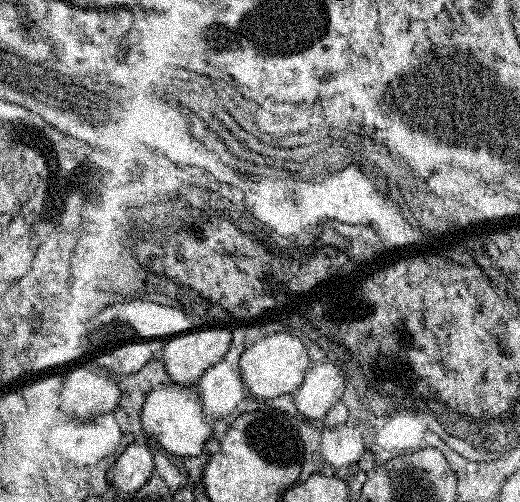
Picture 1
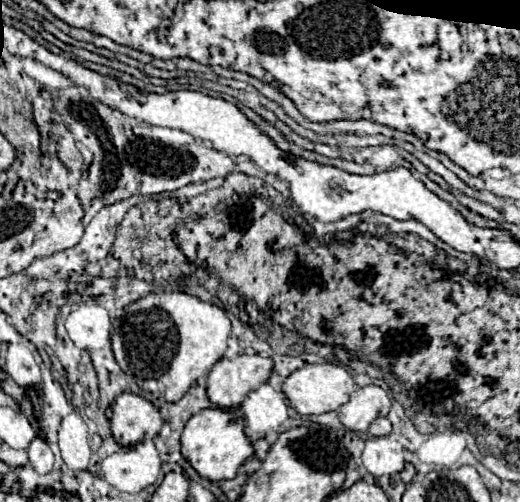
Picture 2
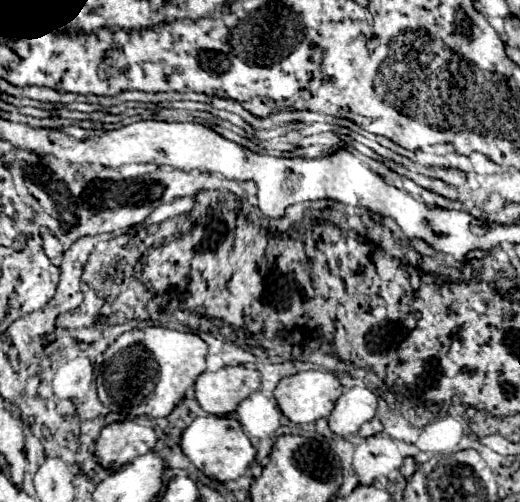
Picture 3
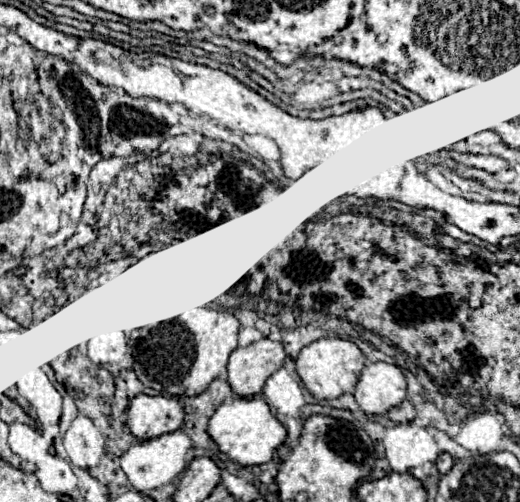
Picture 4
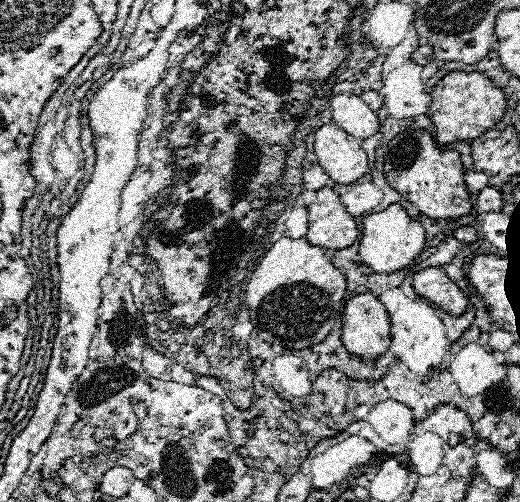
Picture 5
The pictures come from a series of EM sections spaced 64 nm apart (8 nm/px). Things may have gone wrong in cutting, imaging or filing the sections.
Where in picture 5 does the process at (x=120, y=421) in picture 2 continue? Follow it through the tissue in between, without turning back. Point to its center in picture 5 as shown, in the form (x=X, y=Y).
(x=365, y=328)

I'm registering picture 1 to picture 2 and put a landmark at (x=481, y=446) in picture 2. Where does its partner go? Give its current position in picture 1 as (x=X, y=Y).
(x=445, y=426)

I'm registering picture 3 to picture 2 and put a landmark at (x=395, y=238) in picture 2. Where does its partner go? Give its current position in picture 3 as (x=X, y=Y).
(x=351, y=229)

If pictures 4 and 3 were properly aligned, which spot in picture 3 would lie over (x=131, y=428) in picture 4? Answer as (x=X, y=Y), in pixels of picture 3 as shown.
(x=101, y=455)

